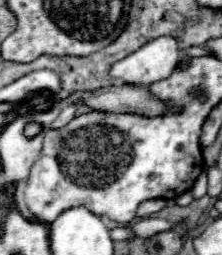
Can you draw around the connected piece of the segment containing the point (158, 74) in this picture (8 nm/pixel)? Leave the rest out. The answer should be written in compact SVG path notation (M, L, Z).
M166 36L148 42L134 54L116 62L108 74L116 84L122 82L132 86L150 86L152 82L168 78L178 62L180 48L174 38Z

